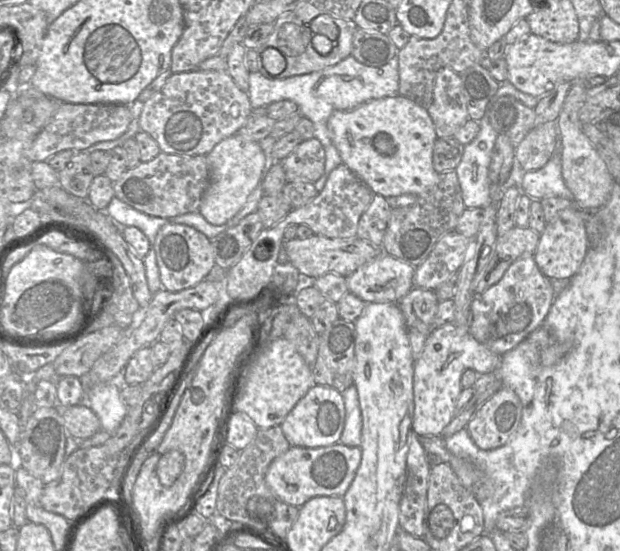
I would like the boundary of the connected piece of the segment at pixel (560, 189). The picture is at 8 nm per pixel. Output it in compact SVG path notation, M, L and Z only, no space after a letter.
M553 155L539 170L526 172L522 180L521 192L532 200L561 197L573 201L574 196L562 176L561 155Z

